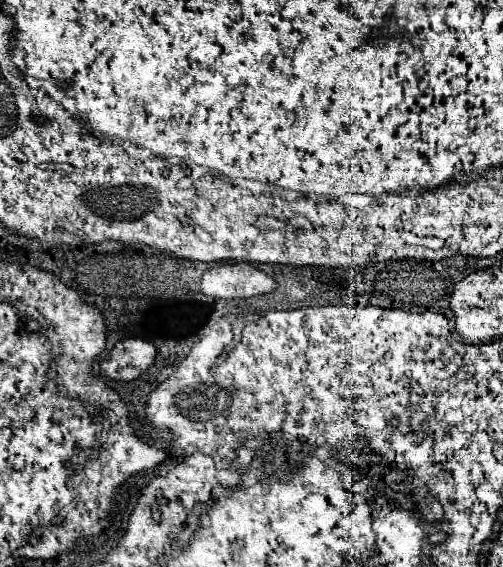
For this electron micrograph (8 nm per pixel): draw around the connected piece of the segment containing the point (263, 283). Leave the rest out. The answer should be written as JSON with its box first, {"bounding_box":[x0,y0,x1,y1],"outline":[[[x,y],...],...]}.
{"bounding_box":[202,263,276,299],"outline":[[[222,263],[202,275],[202,293],[220,299],[242,299],[276,289],[276,281],[250,263]]]}

